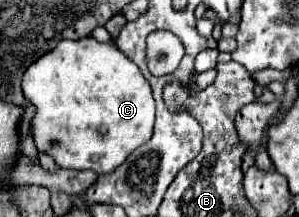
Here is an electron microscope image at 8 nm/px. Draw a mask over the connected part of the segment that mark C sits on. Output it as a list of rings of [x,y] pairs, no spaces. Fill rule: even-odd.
[[[93,36],[79,40],[59,40],[59,44],[35,60],[23,74],[23,96],[37,108],[31,120],[33,142],[39,152],[49,154],[59,168],[113,172],[123,160],[153,134],[155,100],[143,72],[121,54],[113,42],[97,42]]]

